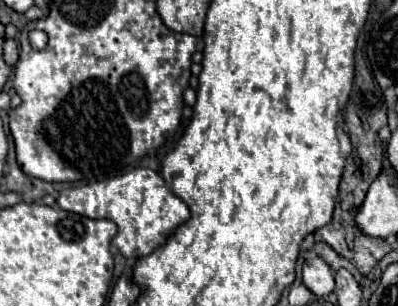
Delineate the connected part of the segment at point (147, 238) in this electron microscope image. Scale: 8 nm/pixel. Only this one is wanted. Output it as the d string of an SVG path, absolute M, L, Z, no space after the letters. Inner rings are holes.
M133 168L123 176L74 185L59 192L57 206L87 218L107 218L117 224L117 236L113 244L125 258L149 256L155 248L163 246L167 238L191 218L189 208L179 200L163 182L163 178L151 168Z

